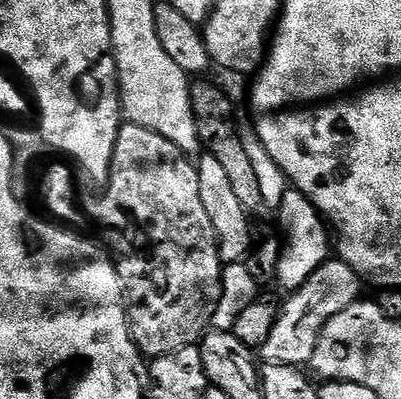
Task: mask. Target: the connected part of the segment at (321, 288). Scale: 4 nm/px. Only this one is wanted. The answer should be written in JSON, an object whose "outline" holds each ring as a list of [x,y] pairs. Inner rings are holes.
{"outline":[[[330,260],[321,265],[311,277],[295,291],[280,307],[275,328],[271,328],[271,336],[259,347],[259,358],[265,364],[280,366],[304,367],[315,352],[315,344],[323,332],[325,322],[331,320],[343,308],[355,304],[362,297],[363,280],[345,262]]]}

